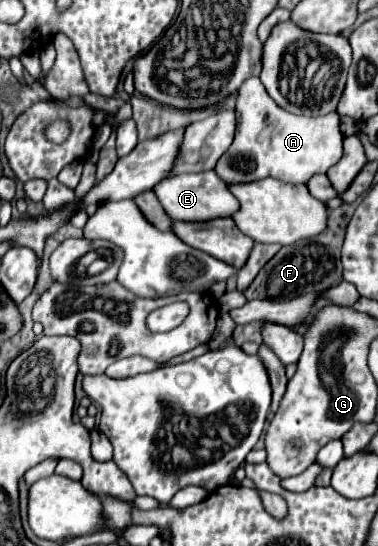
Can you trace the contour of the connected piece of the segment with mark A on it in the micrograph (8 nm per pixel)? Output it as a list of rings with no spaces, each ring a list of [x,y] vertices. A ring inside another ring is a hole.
[[[247,78],[243,82],[243,86],[239,88],[239,94],[237,94],[235,114],[237,114],[235,140],[229,146],[229,150],[219,158],[219,162],[215,166],[217,176],[225,184],[247,184],[247,182],[263,180],[267,176],[277,178],[281,182],[291,182],[291,184],[309,182],[309,178],[313,178],[315,174],[327,172],[343,156],[343,132],[339,128],[341,120],[339,120],[337,112],[331,112],[331,114],[325,114],[325,116],[291,114],[291,112],[279,108],[279,104],[267,94],[267,90],[265,90],[265,86],[261,84],[259,78]]]

